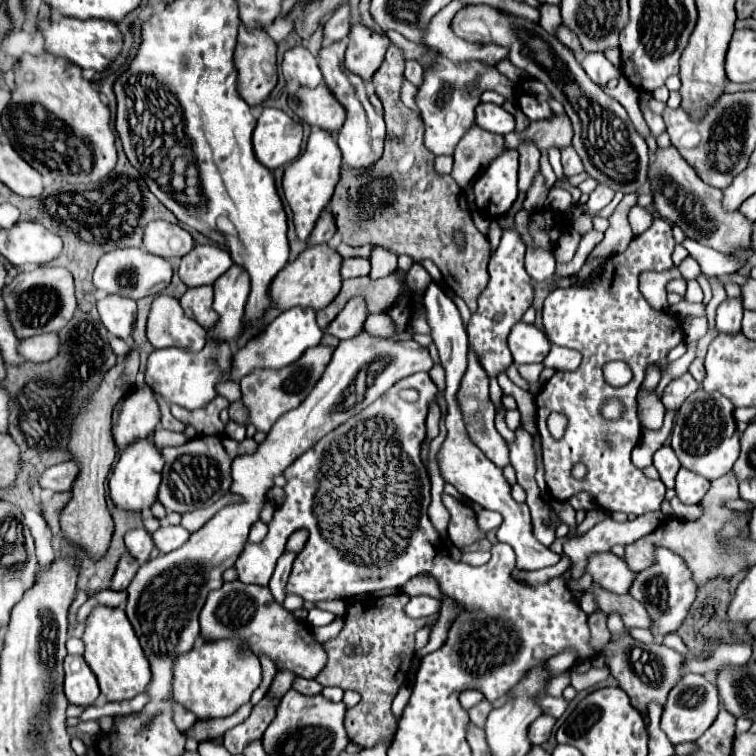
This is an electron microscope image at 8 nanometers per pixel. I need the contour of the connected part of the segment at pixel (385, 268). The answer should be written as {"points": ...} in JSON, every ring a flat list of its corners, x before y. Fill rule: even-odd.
{"points":[[375,246,369,260,371,260,371,274,369,274,371,278,383,278,397,270,397,254,389,252,387,248]]}

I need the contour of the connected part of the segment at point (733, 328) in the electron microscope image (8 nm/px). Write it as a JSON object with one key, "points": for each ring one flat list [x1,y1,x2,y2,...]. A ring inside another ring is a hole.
{"points":[[741,298,725,300,717,308,717,330,721,334,739,334,741,332,741,318,743,318,743,304]]}

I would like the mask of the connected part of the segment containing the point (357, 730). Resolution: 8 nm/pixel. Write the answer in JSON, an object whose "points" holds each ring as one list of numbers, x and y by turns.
{"points":[[403,592,353,602,347,608,345,626,339,636,323,646,327,650,327,664,315,680,321,686,351,688,361,694,359,706,351,708,351,712,345,714,347,736,361,748,371,748,377,740,395,734,397,720,391,714,391,702,399,686,405,682,405,674,415,654,415,632,435,620,435,616,421,620,405,616,403,608,407,602,409,596]]}

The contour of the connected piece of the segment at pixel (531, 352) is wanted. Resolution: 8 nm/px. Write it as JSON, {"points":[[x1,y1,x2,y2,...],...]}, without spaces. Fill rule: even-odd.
{"points":[[519,322,513,326,509,334,509,350,517,366,543,362,543,358,549,352,549,346,551,346,549,338,541,330,537,330,533,324]]}

